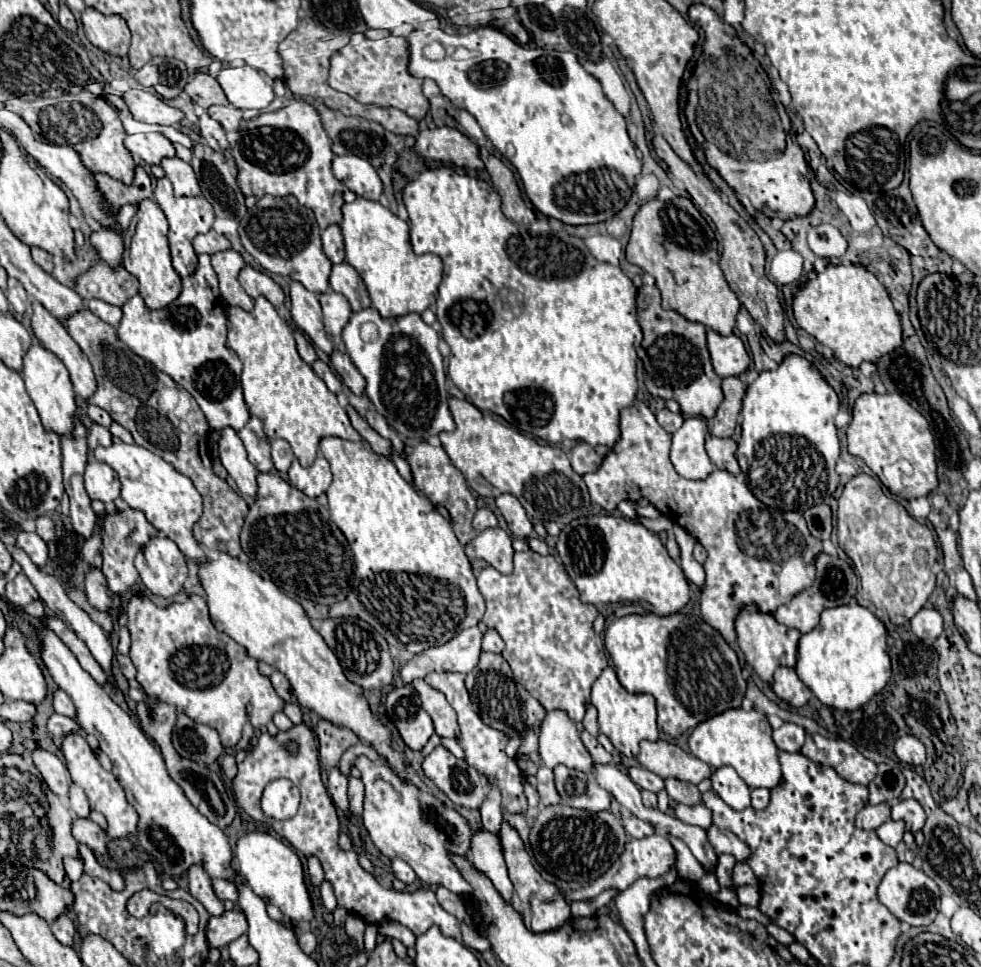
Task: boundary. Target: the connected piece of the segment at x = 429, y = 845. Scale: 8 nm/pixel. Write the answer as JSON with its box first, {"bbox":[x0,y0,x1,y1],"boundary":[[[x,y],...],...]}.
{"bbox":[354,757,472,895],"boundary":[[[358,757],[354,765],[362,773],[362,781],[366,787],[362,821],[376,849],[390,859],[404,859],[426,885],[444,885],[456,895],[472,893],[470,883],[448,859],[448,851],[460,855],[470,853],[470,827],[466,819],[454,809],[448,809],[428,791],[400,781],[384,763],[370,761],[368,757]]]}

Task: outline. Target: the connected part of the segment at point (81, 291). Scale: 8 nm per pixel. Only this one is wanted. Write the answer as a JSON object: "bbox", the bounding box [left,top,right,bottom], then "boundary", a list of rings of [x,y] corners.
{"bbox":[76,263,138,307],"boundary":[[[96,263],[88,273],[78,277],[76,291],[84,299],[102,299],[110,305],[122,307],[138,293],[138,279],[124,267],[112,269],[106,263]]]}

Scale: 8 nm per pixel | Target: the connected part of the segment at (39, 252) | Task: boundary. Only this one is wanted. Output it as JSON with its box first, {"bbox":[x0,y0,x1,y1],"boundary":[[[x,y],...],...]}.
{"bbox":[32,247,54,273],"boundary":[[[34,247],[34,249],[32,249],[32,257],[34,257],[34,261],[36,261],[46,273],[52,273],[54,265],[52,265],[52,255],[50,255],[50,253],[46,253],[44,249]]]}

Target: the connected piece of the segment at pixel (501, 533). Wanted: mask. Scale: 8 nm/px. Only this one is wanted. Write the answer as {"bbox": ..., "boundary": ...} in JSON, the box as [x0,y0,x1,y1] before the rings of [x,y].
{"bbox":[466,527,514,575],"boundary":[[[500,527],[484,529],[478,533],[478,537],[466,545],[466,555],[470,559],[484,559],[502,575],[508,575],[514,567],[512,537]]]}

